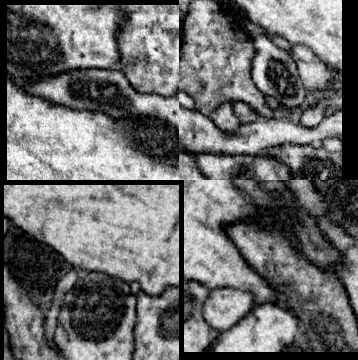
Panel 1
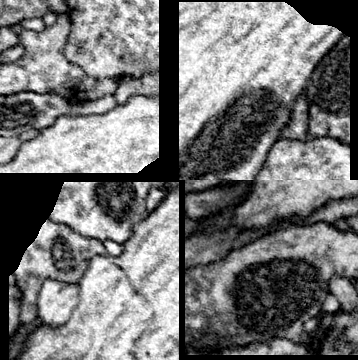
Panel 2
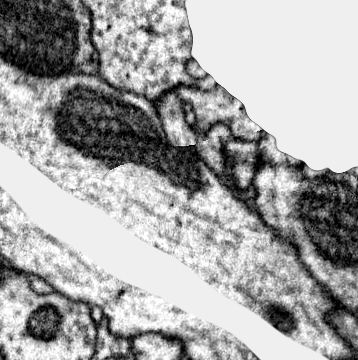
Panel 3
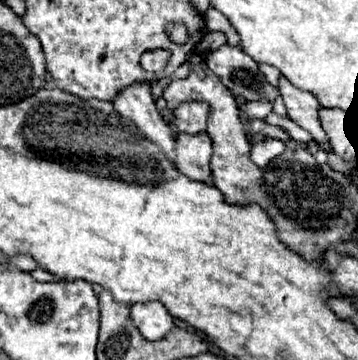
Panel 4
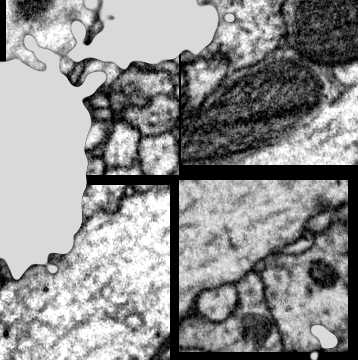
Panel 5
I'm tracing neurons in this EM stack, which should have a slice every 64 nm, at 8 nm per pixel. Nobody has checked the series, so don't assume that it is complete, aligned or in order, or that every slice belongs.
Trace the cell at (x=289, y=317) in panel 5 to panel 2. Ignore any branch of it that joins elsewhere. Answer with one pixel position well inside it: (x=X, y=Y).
(x=100, y=192)

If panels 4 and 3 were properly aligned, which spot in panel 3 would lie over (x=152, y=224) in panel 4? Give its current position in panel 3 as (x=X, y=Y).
(x=186, y=226)

